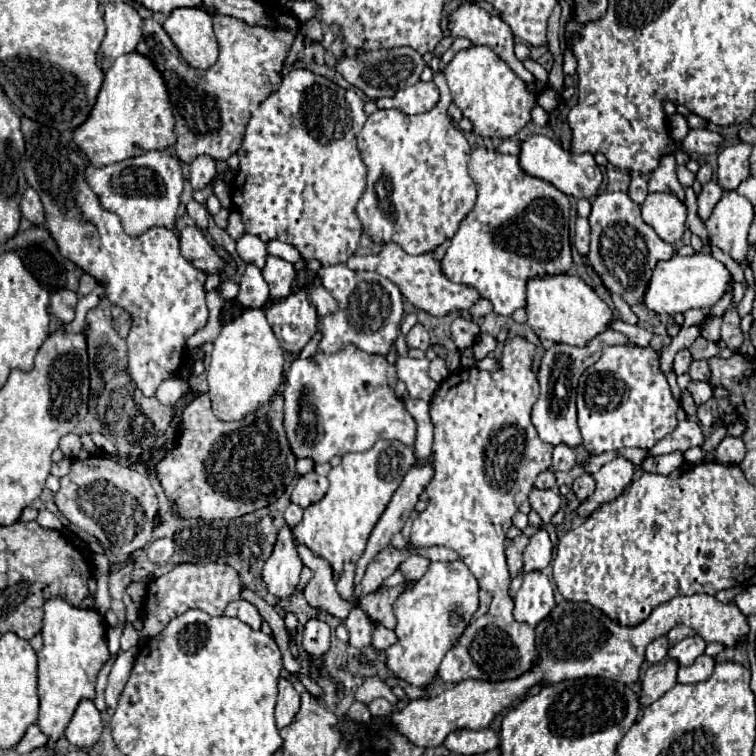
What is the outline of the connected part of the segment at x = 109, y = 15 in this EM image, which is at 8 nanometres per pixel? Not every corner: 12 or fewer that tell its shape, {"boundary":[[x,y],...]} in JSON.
{"boundary":[[129,2],[107,4],[97,52],[107,70],[135,50],[143,20]]}

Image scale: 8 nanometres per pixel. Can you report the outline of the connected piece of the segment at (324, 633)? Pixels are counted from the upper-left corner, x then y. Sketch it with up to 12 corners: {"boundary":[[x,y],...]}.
{"boundary":[[321,620],[305,624],[303,648],[315,658],[329,650],[331,630]]}

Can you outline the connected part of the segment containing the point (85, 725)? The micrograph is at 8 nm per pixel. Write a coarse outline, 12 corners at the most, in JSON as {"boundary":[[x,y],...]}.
{"boundary":[[91,700],[77,706],[65,730],[73,746],[87,750],[103,732],[99,710]]}

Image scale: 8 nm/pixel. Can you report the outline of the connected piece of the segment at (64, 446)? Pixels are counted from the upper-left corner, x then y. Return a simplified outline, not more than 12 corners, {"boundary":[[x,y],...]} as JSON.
{"boundary":[[79,434],[61,438],[59,448],[67,458],[77,458],[81,450]]}

